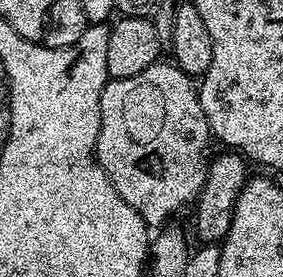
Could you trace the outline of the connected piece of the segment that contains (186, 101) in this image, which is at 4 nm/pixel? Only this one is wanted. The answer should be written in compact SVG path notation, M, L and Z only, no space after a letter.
M163 62L149 65L137 77L108 78L99 98L99 136L95 142L100 169L151 229L162 228L170 215L182 207L190 208L199 198L207 176L207 146L213 143L192 76L174 62Z

